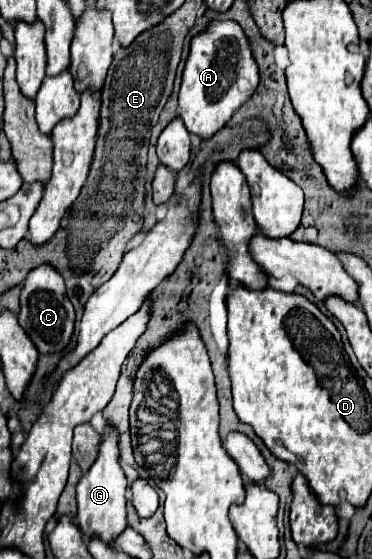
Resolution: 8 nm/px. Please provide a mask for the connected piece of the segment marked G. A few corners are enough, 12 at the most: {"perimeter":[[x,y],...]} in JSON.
{"perimeter":[[119,431],[77,485],[79,529],[111,543],[127,527]]}

